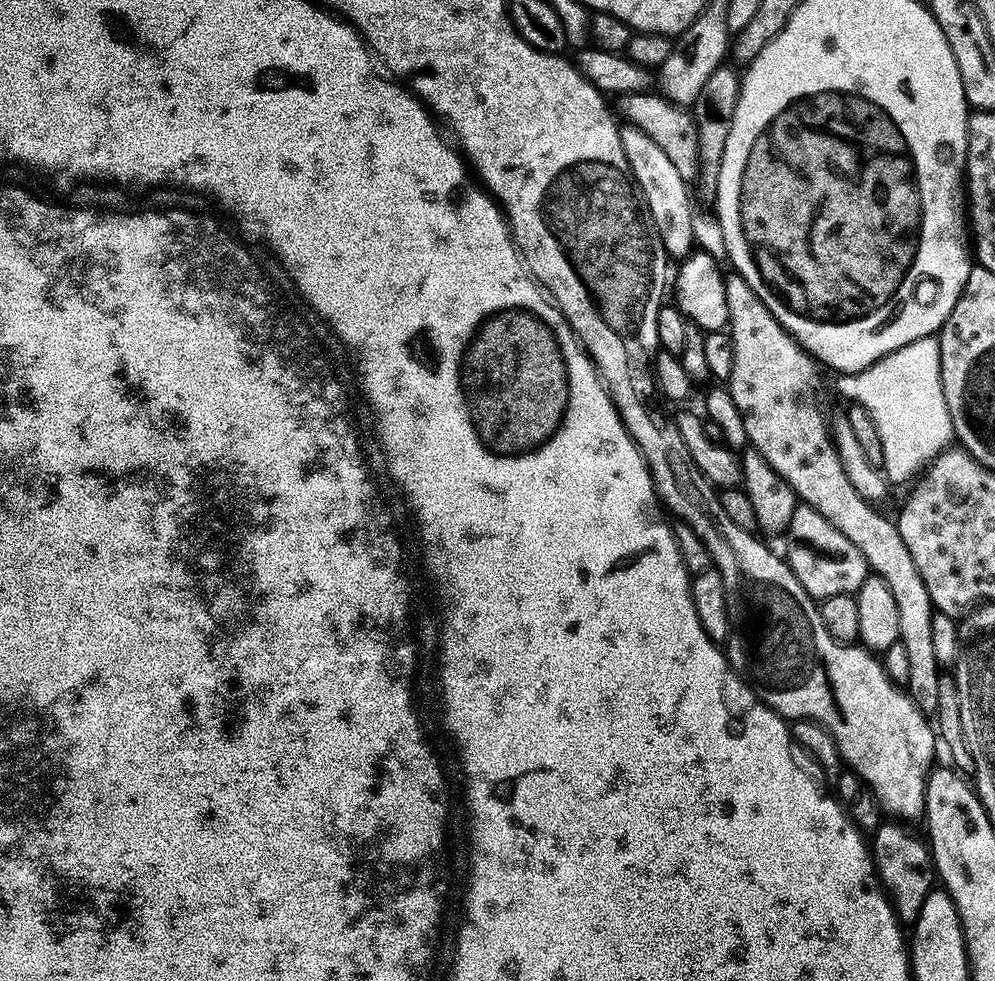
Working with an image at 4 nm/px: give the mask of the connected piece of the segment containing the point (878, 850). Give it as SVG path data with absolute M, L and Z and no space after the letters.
M884 822L870 840L872 863L876 866L876 874L884 886L884 891L888 893L897 920L904 926L915 925L922 914L922 906L926 906L926 898L934 891L934 885L938 880L932 863L929 841L921 833L920 837L908 828L911 827L904 822Z

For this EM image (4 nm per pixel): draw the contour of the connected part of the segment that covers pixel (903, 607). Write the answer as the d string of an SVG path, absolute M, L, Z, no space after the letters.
M729 275L724 285L728 311L731 313L730 333L732 332L732 377L726 381L726 387L734 398L734 406L738 406L738 410L742 412L747 443L752 443L749 445L758 454L762 454L762 458L766 458L766 462L770 462L776 473L796 491L797 501L818 510L818 514L822 514L822 518L826 518L830 526L834 526L834 530L842 530L842 534L846 534L846 538L850 538L850 542L854 542L854 546L862 550L869 569L881 576L886 586L890 586L890 594L894 594L894 602L898 602L898 615L902 622L900 643L906 646L910 657L910 682L906 691L918 710L922 710L929 718L935 717L942 669L940 660L936 657L938 616L932 607L930 590L926 590L926 582L922 582L922 574L918 574L918 566L914 566L914 558L906 547L906 542L902 542L897 521L887 520L877 511L877 507L865 501L846 476L830 431L829 417L824 417L824 408L820 405L820 387L824 384L820 377L822 365L775 318L768 315L766 306L742 277Z

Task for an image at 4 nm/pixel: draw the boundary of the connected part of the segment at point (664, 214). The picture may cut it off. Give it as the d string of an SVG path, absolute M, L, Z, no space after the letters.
M631 126L621 127L620 137L626 150L626 158L630 162L632 179L644 196L648 212L652 215L652 223L656 225L656 234L660 238L669 257L687 258L693 255L692 243L696 240L696 220L692 217L692 196L688 193L689 181L678 174L678 170L670 162L670 158L651 138L646 138L642 130Z

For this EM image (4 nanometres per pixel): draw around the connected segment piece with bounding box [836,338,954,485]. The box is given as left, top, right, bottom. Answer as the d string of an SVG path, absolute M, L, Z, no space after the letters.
M939 339L919 340L884 360L880 360L873 368L855 376L841 375L836 388L848 400L861 404L868 411L872 424L876 427L878 443L885 450L885 466L883 471L893 485L904 484L907 480L915 481L927 469L932 461L954 444L952 419L946 406L946 394L942 386L942 354Z

